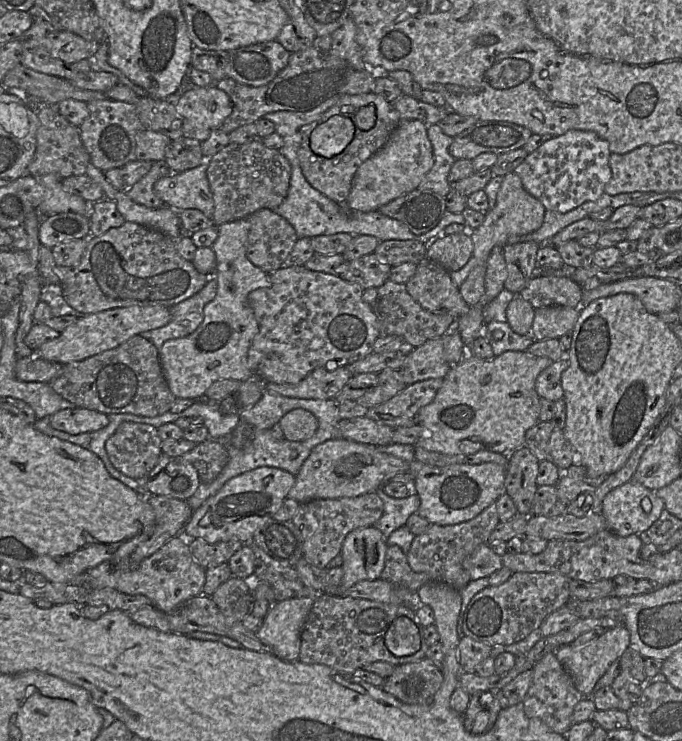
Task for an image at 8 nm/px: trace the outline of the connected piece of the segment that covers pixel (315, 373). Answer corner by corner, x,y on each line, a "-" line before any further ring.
347,366
337,367
331,370
326,370
324,368
314,369
305,377
302,381
297,384
275,384
275,383
265,383
264,389
276,392
280,395
292,398
302,398
302,399
334,399
335,396
341,391
345,384
352,378

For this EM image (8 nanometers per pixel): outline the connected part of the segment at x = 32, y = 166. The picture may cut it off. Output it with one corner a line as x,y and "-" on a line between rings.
43,104
37,108
37,117
39,127
36,135
36,150
28,166
28,172
38,179
50,173
61,178
84,175
90,163
90,155
82,143
80,128
68,122
53,105

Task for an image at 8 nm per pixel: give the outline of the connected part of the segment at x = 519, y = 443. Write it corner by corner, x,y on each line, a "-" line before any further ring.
506,351
492,359
479,359
468,354
452,365
434,400
418,413
418,424
424,428
417,446
447,455
470,455
481,450
510,454
525,445
526,432
540,420
540,396
535,382
553,361
528,351

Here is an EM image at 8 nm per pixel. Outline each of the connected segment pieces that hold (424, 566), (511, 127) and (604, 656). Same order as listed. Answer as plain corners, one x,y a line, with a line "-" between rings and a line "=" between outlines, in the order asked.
494,502
471,520
454,525
431,524
423,534
415,536
407,553
408,563
415,572
426,573
430,582
442,582
461,591
472,581
463,567
464,560
480,545
488,544
489,536
499,522
497,503
=
478,121
453,139
449,151
456,160
473,160
482,153
499,156
522,148
532,134
527,128
511,122
=
621,624
614,628
605,629
604,632
587,643
573,647
570,644
559,647
556,651
558,661
570,674
575,687
584,697
593,694
598,680
605,674
609,666
620,659
625,650
630,646
630,632

